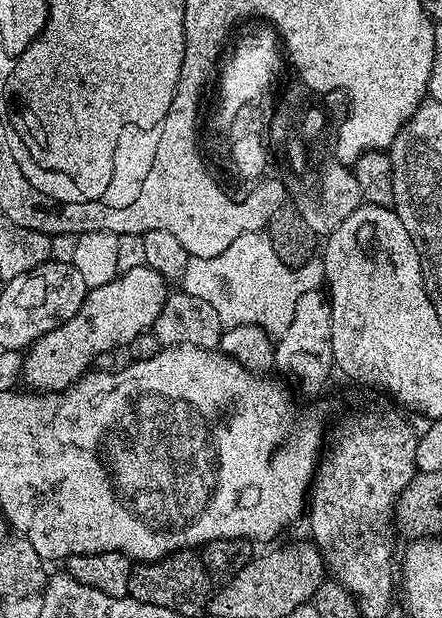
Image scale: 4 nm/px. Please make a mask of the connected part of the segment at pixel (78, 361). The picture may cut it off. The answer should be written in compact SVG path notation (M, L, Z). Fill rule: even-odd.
M137 263L134 269L118 272L111 283L88 290L83 307L67 323L55 327L30 345L23 357L20 376L30 390L39 393L57 393L60 389L74 385L80 377L90 372L93 353L109 353L112 349L124 350L139 334L152 330L163 303L171 289L159 275L144 263Z

